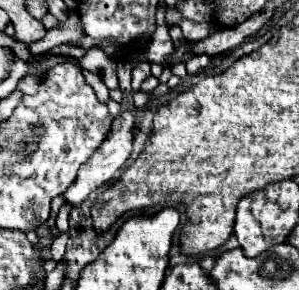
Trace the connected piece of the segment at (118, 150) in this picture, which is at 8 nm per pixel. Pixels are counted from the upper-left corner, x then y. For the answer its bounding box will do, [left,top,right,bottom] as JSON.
[64,110,134,206]

